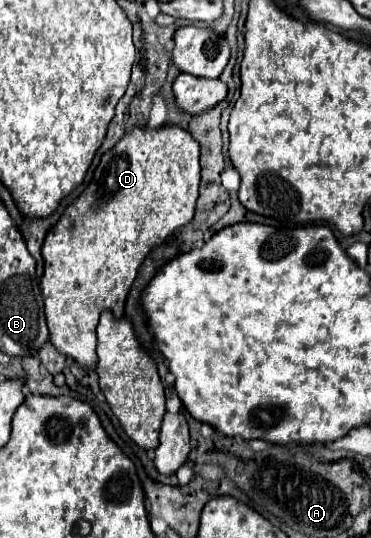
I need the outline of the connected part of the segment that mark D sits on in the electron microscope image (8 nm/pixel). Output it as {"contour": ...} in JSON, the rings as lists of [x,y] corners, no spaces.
{"contour":[[[136,125],[114,145],[114,149],[102,155],[90,185],[72,205],[66,207],[58,225],[46,235],[42,245],[44,275],[40,289],[44,295],[50,341],[60,353],[70,355],[86,367],[96,365],[96,325],[100,313],[110,309],[114,317],[122,317],[124,301],[146,255],[162,245],[176,229],[192,221],[200,171],[198,141],[186,129],[176,125],[162,125],[156,129]]]}

